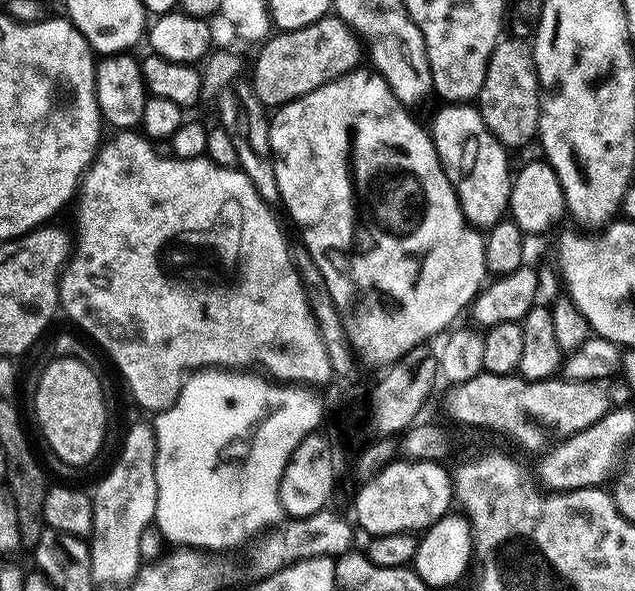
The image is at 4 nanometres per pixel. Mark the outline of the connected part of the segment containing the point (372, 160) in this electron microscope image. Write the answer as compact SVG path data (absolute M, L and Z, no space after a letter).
M357 68L332 82L327 82L322 88L314 88L314 92L298 100L287 102L271 115L268 123L274 172L278 176L278 192L283 209L288 209L289 216L296 221L296 226L300 229L299 241L304 243L314 264L318 264L322 276L326 279L326 288L330 288L330 296L340 313L342 328L348 337L348 346L353 355L359 361L361 358L366 365L380 366L379 368L387 368L393 362L399 361L415 346L427 343L430 340L427 338L434 337L439 330L447 331L453 325L451 322L477 301L488 274L484 263L485 235L465 220L454 188L442 168L440 157L432 143L431 133L425 127L423 130L412 119L412 114L413 111L403 106L398 96L394 96L394 92L390 92L390 84L386 84L383 76L371 68Z

